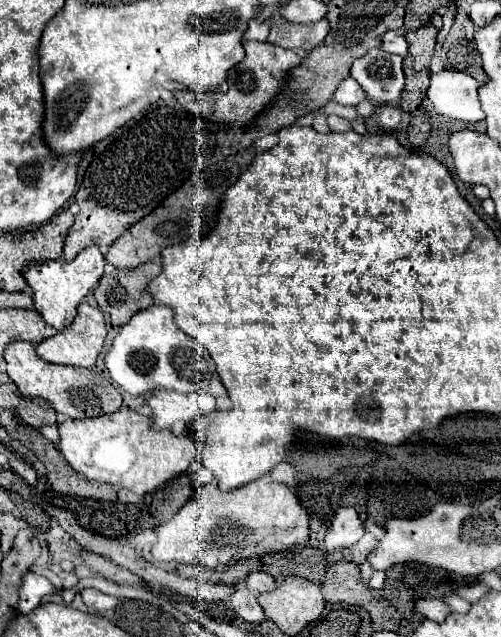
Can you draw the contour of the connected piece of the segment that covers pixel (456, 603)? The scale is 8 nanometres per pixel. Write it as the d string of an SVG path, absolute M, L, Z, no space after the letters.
M450 594L450 596L446 596L446 600L448 600L452 612L462 612L462 614L466 614L466 612L470 610L470 606L472 606L468 600L460 598L458 594Z

